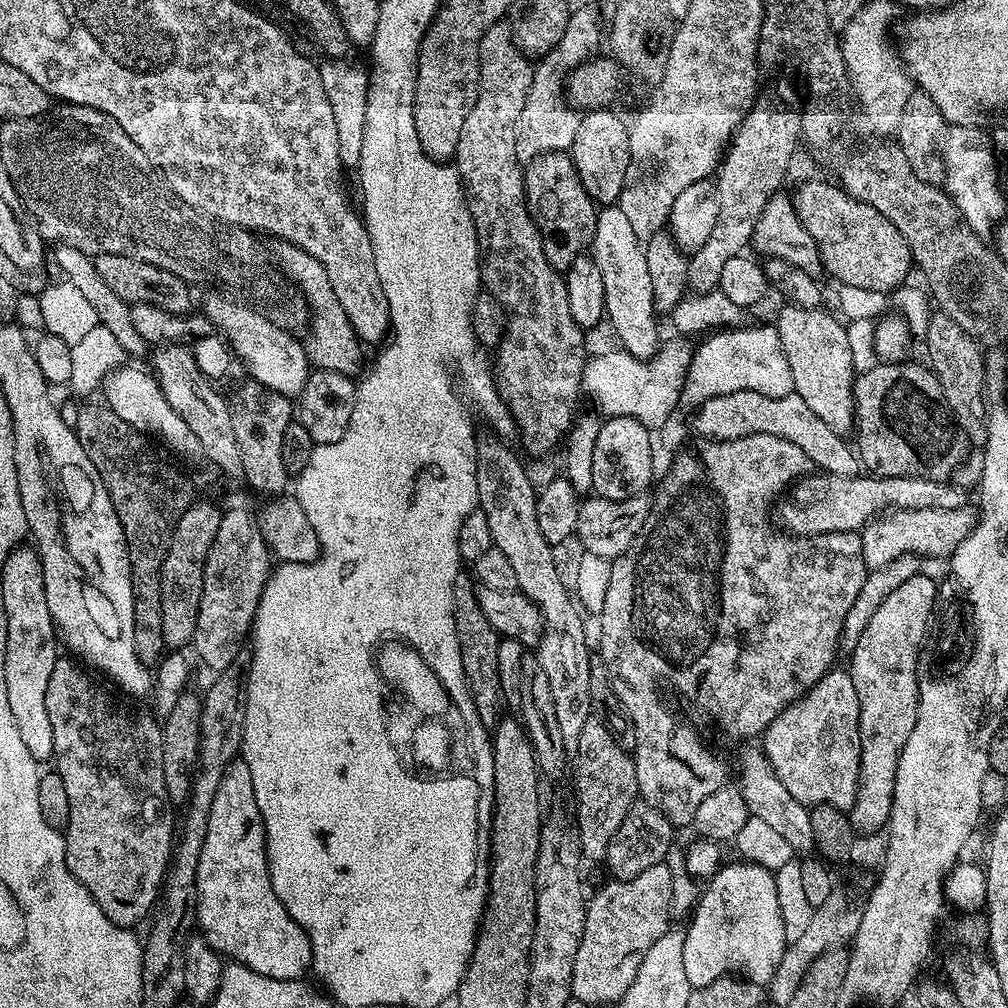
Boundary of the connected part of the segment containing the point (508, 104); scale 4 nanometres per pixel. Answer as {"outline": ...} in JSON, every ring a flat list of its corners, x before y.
{"outline":[[497,22,486,30,480,43,478,98,474,110,470,110,466,122,462,122,462,138,458,138,454,167,460,173,464,199,468,202,480,241,480,279,487,295,498,298,508,315,508,330,494,352,496,390,508,407,515,431,520,431,525,450,532,456,544,456,551,448,561,447,577,415,576,403,580,396,582,400,584,382,586,332,574,322,574,314,570,314,570,298,566,294,563,275,550,266,542,250,540,231,536,229,528,194,524,191,524,168,515,154,515,127,530,94,533,69,533,61,512,41,512,27,508,23]]}

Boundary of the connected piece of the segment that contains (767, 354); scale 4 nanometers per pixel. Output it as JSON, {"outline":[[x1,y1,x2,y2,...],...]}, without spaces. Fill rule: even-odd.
{"outline":[[771,324,761,328,736,328,733,332,716,332,709,340,695,345,688,377,684,383,683,403,705,404,710,398,754,390,770,398,793,395,794,378,790,378,790,362,782,350,778,330]]}

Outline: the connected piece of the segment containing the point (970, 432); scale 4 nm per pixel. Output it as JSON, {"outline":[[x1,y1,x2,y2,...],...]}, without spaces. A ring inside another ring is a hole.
{"outline":[[944,313,931,317,929,332,922,341,928,347,927,363,944,391,944,402,952,411,956,424,968,437,972,446,982,446,988,437,989,401,984,401,984,380,986,381,986,356,980,353,981,345,962,326,955,324]]}

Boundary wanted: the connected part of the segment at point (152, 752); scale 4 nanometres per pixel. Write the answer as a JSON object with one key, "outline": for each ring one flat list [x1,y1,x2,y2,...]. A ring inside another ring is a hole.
{"outline":[[56,659,46,686,46,711,54,730,54,771,62,778,70,797,70,822,63,833,66,866,86,886,110,922,132,930,153,915,174,849,174,806,166,790,166,774,162,774,164,729,146,709,131,708,103,692,75,659,67,659]]}

